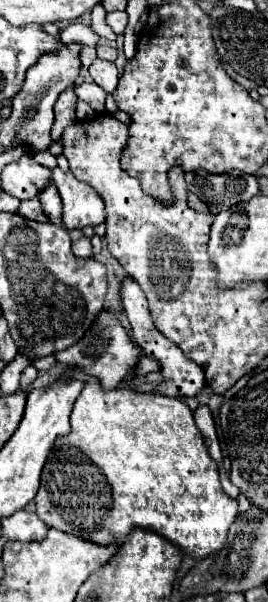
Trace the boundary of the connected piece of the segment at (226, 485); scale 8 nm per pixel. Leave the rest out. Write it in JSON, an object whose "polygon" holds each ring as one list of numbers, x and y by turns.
{"polygon":[[223,466,219,467,219,473,221,485,225,493,232,498,236,498,240,494,240,491,231,483]]}

